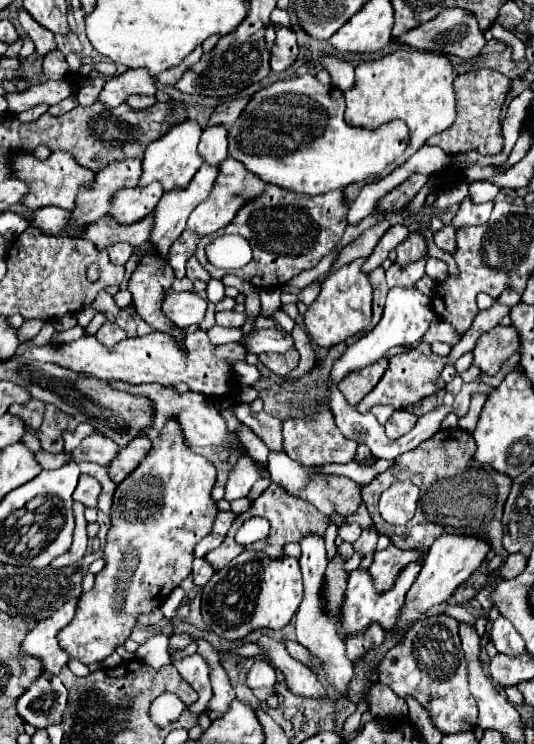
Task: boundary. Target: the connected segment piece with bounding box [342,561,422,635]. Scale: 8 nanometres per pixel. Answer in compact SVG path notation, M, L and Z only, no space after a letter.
M420 561L406 565L406 567L398 573L394 585L392 585L390 589L386 589L386 591L378 591L378 589L376 589L374 579L372 579L372 575L370 575L368 569L362 569L362 567L354 569L354 571L350 573L350 579L348 579L348 595L346 595L346 599L344 599L342 633L344 633L344 635L350 635L350 633L356 633L356 631L362 631L362 629L368 627L372 621L380 621L380 623L382 623L382 629L392 629L392 623L396 623L396 615L398 615L398 611L400 611L400 607L402 607L402 603L404 603L404 595L406 595L406 591L410 589L410 585L412 585L412 581L416 579L416 575L418 575L420 569L422 569L422 563L420 563Z

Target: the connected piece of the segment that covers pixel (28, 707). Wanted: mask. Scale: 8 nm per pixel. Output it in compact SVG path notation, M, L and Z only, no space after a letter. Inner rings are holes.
M44 671L18 699L16 699L16 711L18 715L38 727L48 727L52 723L62 721L62 713L66 707L66 687L62 681Z

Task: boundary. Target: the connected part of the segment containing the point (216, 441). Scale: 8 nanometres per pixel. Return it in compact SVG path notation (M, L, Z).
M108 381L108 385L112 389L126 391L126 393L150 399L152 401L152 411L154 411L154 415L152 415L152 427L158 429L158 431L162 431L168 421L178 421L184 441L190 447L194 447L194 449L196 447L206 447L206 445L220 445L220 443L228 441L228 429L226 429L226 423L224 423L220 411L204 395L200 395L200 393L192 393L192 391L180 393L174 387L164 387L164 385L158 385L158 383L130 385L130 383L122 383L122 381L118 381L118 383L116 381Z

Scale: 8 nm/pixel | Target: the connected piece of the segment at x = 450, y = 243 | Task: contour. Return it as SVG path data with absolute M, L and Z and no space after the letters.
M446 225L440 233L434 235L434 241L436 241L436 245L438 245L442 251L454 253L454 249L456 249L456 239L454 239L454 235L456 235L456 231L454 231L450 225Z

